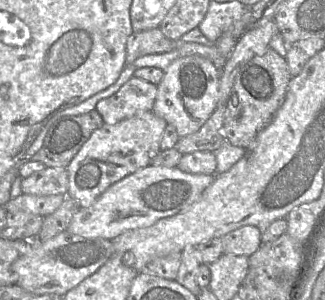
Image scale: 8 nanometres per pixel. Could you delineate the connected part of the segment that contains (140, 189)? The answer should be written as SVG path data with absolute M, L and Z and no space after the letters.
M149 165L112 184L89 207L79 208L66 231L84 238L112 240L128 230L149 227L196 202L213 182L214 177L186 173L178 167Z

